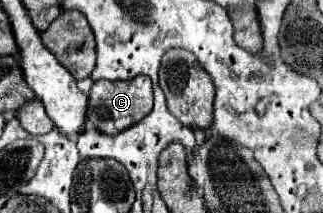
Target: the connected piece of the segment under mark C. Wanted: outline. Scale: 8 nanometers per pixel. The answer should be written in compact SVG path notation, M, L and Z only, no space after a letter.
M137 76L133 80L125 82L111 82L111 80L97 80L91 86L89 94L89 108L87 108L87 120L103 134L119 134L121 130L129 128L131 124L143 120L149 110L153 108L153 88L151 78Z

